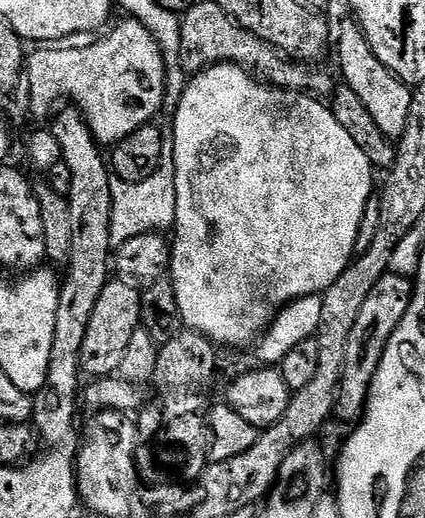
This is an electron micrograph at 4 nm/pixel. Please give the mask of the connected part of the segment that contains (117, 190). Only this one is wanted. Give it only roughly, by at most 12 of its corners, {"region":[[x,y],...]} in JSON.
{"region":[[174,143],[143,182],[110,183],[110,244],[176,220]]}

